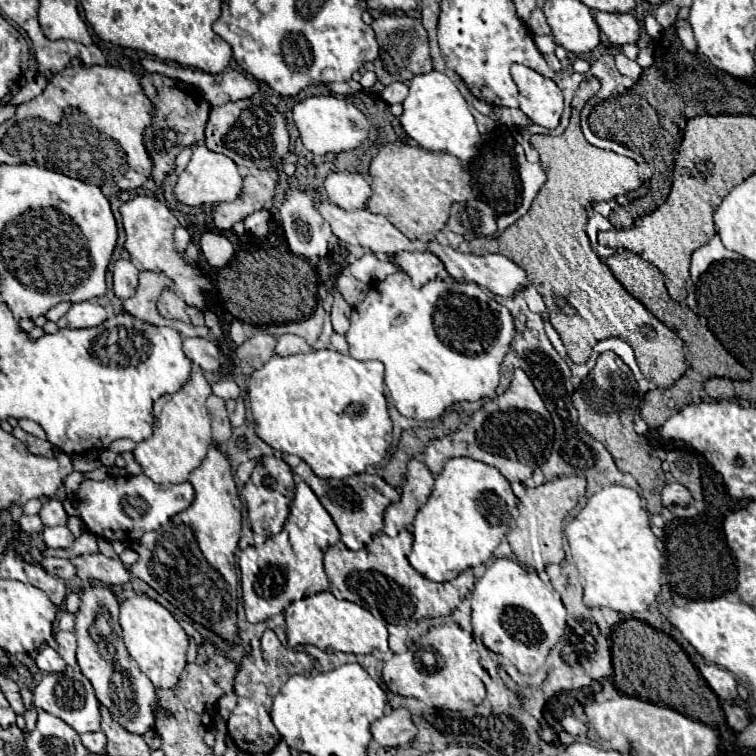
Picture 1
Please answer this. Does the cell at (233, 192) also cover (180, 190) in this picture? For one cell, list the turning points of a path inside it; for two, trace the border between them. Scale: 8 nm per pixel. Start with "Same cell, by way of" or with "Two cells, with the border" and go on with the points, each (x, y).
Same cell, by way of (207, 195)

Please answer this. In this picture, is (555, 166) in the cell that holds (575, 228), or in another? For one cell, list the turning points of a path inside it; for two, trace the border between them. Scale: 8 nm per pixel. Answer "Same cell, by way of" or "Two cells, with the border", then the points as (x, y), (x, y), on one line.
Same cell, by way of (562, 214)

